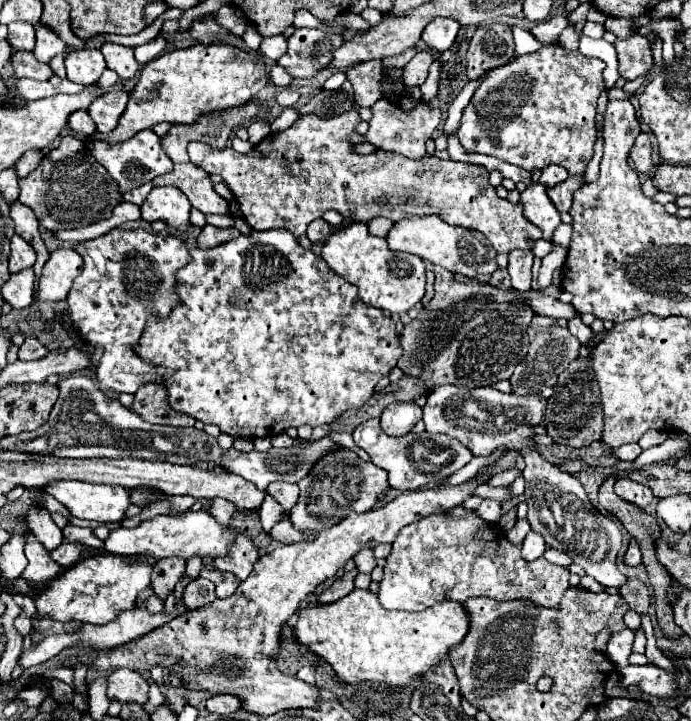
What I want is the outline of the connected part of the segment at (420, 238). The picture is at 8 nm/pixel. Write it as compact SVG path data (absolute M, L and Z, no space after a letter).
M431 215L431 217L411 217L411 219L403 219L399 223L395 223L395 227L391 229L387 243L393 251L405 251L405 253L413 253L421 259L427 259L433 265L441 265L451 273L461 273L469 279L475 279L479 275L491 275L497 267L495 255L497 251L487 245L487 237L479 231L471 231L471 229L463 229L463 227L453 227L447 225L443 221L439 221L439 217Z

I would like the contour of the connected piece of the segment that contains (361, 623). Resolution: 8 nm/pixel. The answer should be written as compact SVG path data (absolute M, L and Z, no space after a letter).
M353 589L329 605L303 607L297 613L295 639L311 653L323 657L347 683L385 681L405 685L447 657L449 647L467 635L467 613L461 603L441 601L419 613L387 611L371 591Z

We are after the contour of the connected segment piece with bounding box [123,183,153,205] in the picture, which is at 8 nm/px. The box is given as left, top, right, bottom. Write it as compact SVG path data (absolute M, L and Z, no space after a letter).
M147 183L147 185L141 185L139 189L131 189L131 191L127 191L125 195L123 195L123 199L125 201L129 201L129 203L135 203L135 205L143 205L143 201L145 201L145 197L149 195L149 191L153 189L153 185L151 183Z

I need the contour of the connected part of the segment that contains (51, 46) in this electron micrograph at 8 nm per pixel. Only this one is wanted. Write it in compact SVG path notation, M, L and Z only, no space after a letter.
M37 23L35 29L37 29L37 45L33 49L33 55L39 61L47 63L51 57L55 57L57 53L61 53L65 49L65 43L49 27L45 27L41 23Z

